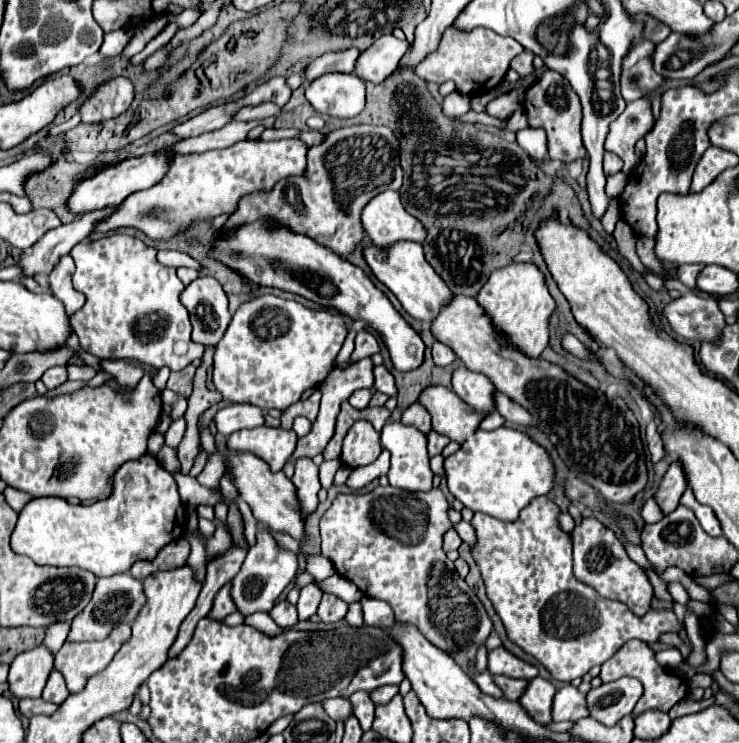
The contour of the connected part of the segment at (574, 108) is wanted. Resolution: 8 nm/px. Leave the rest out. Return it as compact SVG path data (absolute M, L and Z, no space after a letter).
M545 71L537 83L533 83L525 93L525 111L531 127L541 127L547 131L549 157L571 163L577 157L585 157L585 147L581 141L581 103L565 75L557 71Z

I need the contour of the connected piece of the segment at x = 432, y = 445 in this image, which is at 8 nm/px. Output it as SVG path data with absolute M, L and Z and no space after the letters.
M429 431L427 433L427 451L429 451L429 457L441 453L447 443L449 443L449 437L445 437L445 435L437 433L437 431Z

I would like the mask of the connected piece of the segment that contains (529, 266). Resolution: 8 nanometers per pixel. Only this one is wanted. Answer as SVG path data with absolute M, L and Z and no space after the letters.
M507 263L495 269L485 285L481 287L477 301L485 313L493 319L497 329L505 333L505 341L529 353L529 357L539 357L549 341L549 317L555 311L555 301L547 291L545 275L533 263Z

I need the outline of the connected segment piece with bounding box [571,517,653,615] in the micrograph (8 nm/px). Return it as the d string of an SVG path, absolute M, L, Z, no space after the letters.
M585 517L581 525L577 525L571 531L571 541L573 541L573 573L579 581L591 585L605 599L625 603L629 611L633 611L635 615L645 615L651 609L653 585L645 569L629 559L623 543L611 529L607 529L595 517Z

